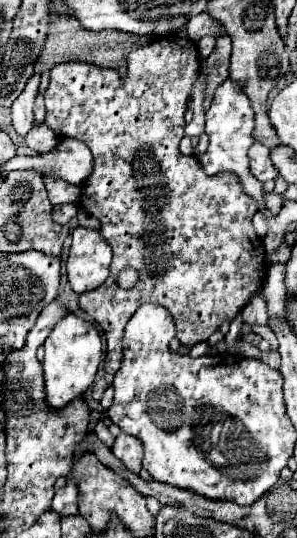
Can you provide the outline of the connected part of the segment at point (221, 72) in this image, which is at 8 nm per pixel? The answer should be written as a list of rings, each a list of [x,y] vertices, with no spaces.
[[[221,33],[215,37],[215,47],[213,53],[203,59],[203,67],[205,67],[205,77],[207,77],[205,98],[203,109],[207,111],[211,106],[211,97],[217,89],[217,85],[221,85],[221,81],[225,81],[229,77],[229,66],[231,57],[231,41],[227,33]]]

